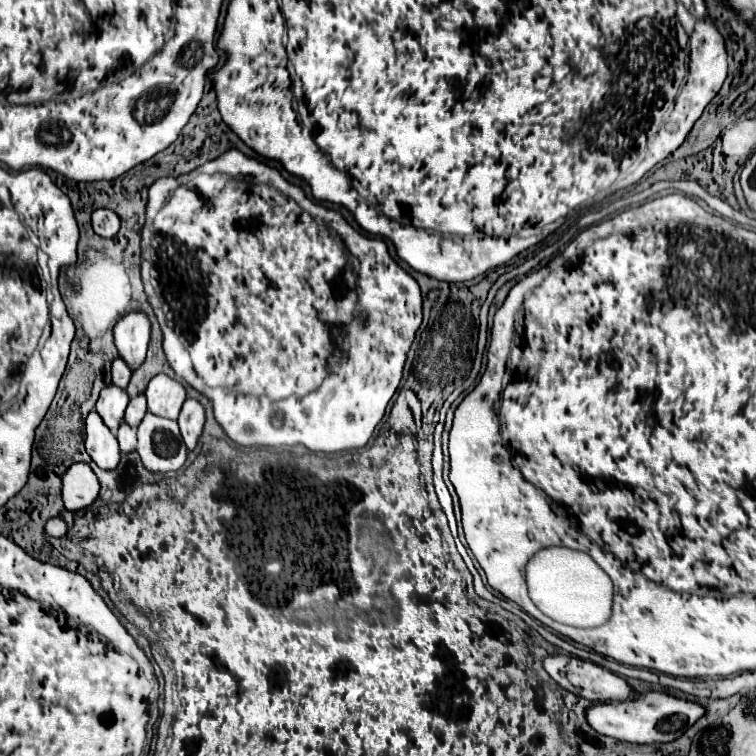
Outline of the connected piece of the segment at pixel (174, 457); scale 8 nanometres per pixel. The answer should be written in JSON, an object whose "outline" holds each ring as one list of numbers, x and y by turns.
{"outline":[[146,413,138,427,138,447,144,469,150,473,172,473,182,469,186,461,186,447,180,437,176,421]]}

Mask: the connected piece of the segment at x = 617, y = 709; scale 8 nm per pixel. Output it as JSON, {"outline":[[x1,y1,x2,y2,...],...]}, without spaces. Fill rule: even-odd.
{"outline":[[658,691,642,693,634,701,604,703,604,705,598,703,598,705,592,705,586,709,586,721,588,721,590,729,594,729,596,733,602,733,606,737,626,741,626,743,638,743,638,745,676,741,702,715,704,715,704,707,700,707,698,703,676,699,668,693,658,693]]}

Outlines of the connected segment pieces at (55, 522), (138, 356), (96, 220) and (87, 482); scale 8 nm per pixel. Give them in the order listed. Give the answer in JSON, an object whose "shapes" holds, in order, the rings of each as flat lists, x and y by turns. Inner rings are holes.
{"shapes":[[[54,517,54,519,50,519,45,526,45,533,50,537,60,538,64,533,68,531,68,525,60,519,60,517]],[[128,313,114,327,114,345,118,355,136,371,144,359,150,341,150,321,144,313]],[[96,209,92,213,92,229,96,235,104,239,112,239,120,229,120,219,110,209]],[[74,463,62,475,62,501,68,511,80,511,94,503,98,497,100,483,92,473,90,465]]]}

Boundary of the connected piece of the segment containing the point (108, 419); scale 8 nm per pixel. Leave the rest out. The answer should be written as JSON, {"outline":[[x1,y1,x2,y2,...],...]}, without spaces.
{"outline":[[108,385,106,389,102,389,102,393,100,393,94,409,98,411,100,419,104,421,104,425,106,425,112,433,118,431,128,401,130,401,130,397,128,397,126,391,120,389,120,387]]}

